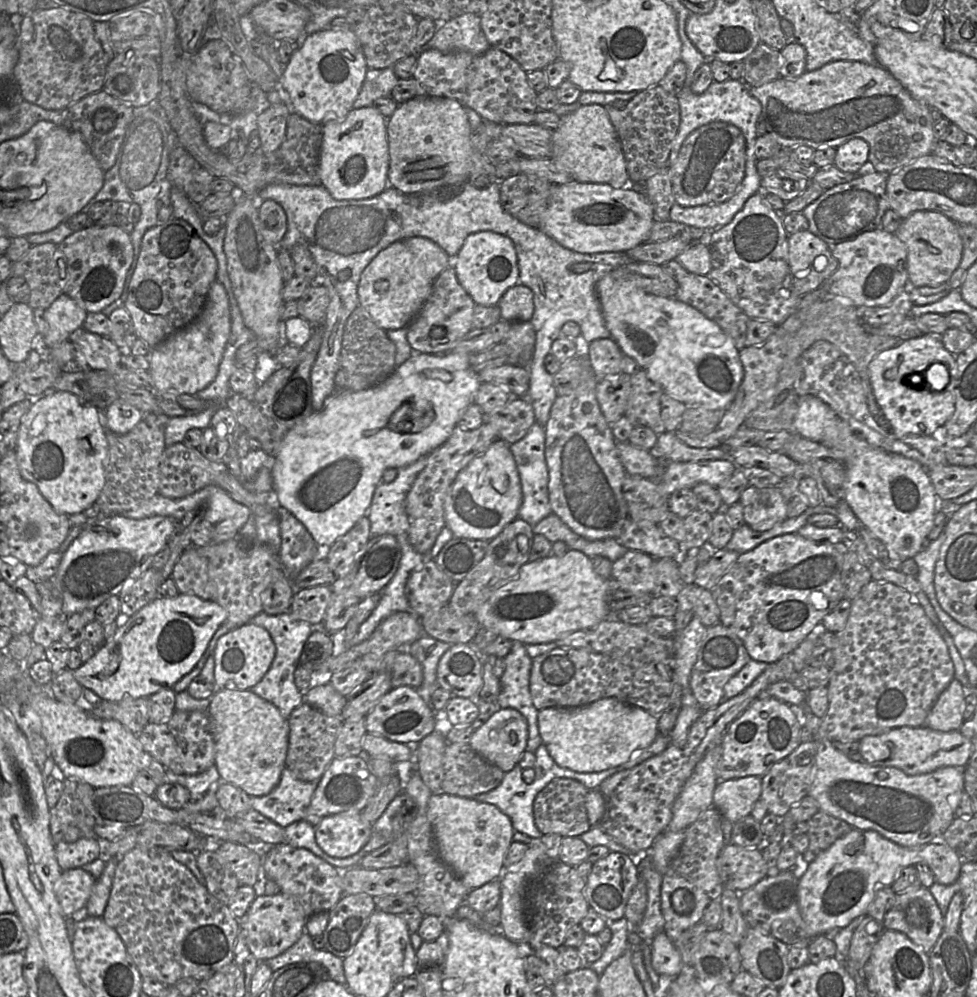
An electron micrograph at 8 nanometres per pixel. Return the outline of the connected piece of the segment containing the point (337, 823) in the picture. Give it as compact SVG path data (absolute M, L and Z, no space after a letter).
M349 810L329 815L315 826L315 839L326 854L347 858L359 852L368 842L372 824L363 823L360 812Z

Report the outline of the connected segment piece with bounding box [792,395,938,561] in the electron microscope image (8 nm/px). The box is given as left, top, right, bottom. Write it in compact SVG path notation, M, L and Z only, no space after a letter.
M813 395L797 397L792 431L835 449L835 457L844 462L846 469L841 498L859 522L884 544L893 559L914 558L924 548L937 512L938 498L926 468L916 460L872 447L853 434L826 403Z

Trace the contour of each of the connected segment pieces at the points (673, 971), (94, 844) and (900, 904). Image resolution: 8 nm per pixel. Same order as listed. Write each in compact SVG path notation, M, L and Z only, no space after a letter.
M664 931L651 943L651 964L659 976L675 978L682 969L680 953Z
M81 837L73 843L61 841L55 845L55 855L62 871L81 868L101 857L102 840Z
M921 886L895 894L883 927L904 933L928 954L944 930L944 919L929 890Z

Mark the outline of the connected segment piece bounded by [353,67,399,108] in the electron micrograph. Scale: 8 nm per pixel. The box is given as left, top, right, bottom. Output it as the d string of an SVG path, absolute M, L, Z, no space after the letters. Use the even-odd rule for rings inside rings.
M392 67L368 68L361 90L353 103L353 108L371 106L378 98L391 97L391 92L398 80Z

